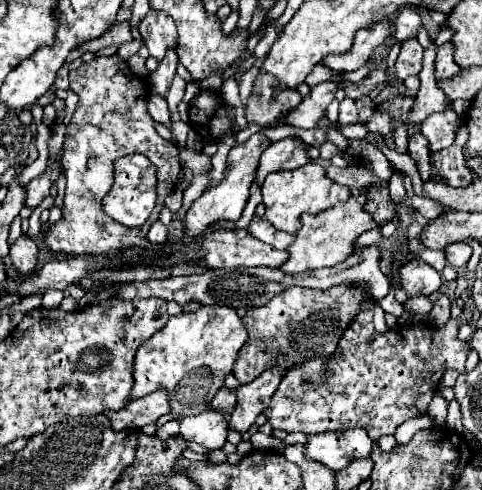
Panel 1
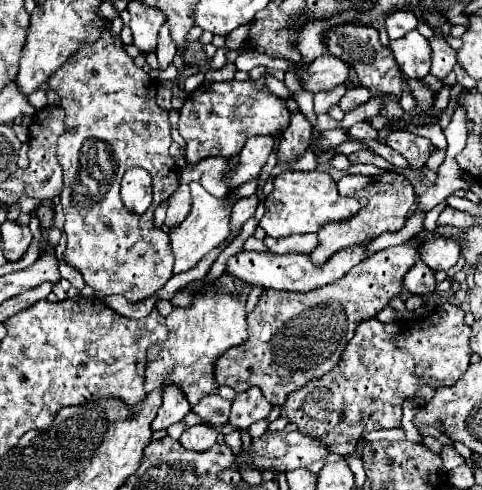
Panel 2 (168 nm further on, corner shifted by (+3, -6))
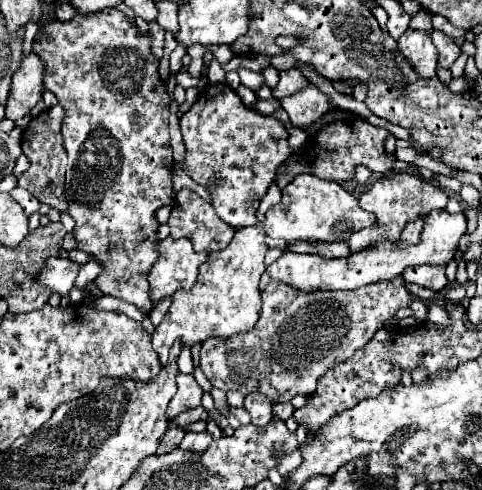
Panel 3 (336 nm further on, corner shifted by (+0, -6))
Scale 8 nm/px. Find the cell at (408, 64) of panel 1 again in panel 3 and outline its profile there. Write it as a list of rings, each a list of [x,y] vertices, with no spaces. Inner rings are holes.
[[[408,29],[400,39],[398,47],[404,53],[404,57],[412,63],[416,73],[420,77],[434,77],[436,75],[436,61],[438,61],[438,51],[426,31],[414,31]]]

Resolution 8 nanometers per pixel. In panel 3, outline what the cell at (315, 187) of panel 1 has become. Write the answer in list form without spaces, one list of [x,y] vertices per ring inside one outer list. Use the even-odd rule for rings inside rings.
[[[298,175],[284,191],[282,201],[268,209],[264,219],[264,233],[284,241],[348,241],[354,231],[376,225],[376,217],[366,213],[354,195],[340,183],[324,181],[316,175]]]

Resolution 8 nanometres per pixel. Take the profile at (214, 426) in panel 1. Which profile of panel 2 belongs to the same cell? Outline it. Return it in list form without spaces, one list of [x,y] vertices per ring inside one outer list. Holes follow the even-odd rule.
[[[199,423],[199,425],[187,427],[183,431],[183,435],[179,437],[179,441],[185,449],[207,451],[209,447],[213,447],[217,443],[217,429],[207,425],[207,423]]]

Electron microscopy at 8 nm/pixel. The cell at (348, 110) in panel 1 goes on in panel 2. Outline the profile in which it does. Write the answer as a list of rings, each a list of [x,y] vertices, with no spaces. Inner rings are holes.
[[[365,87],[349,89],[349,91],[341,97],[339,107],[341,107],[345,113],[349,113],[349,111],[353,111],[355,107],[359,107],[361,103],[365,103],[365,97],[371,97],[371,93],[369,93],[369,91],[365,91]]]

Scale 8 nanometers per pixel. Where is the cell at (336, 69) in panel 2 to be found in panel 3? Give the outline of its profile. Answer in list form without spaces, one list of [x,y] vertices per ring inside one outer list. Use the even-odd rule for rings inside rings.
[[[288,69],[288,71],[280,71],[280,81],[278,85],[272,89],[272,97],[274,99],[282,99],[286,95],[292,95],[294,91],[298,91],[300,87],[310,85],[310,81],[298,71],[298,69]]]

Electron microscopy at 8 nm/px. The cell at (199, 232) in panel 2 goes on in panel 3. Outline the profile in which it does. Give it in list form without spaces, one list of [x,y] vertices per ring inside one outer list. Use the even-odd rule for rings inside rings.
[[[168,237],[158,241],[156,249],[158,259],[148,273],[152,305],[180,289],[190,291],[196,283],[198,267],[208,259],[208,253],[196,253],[188,239],[172,241],[172,237]]]

